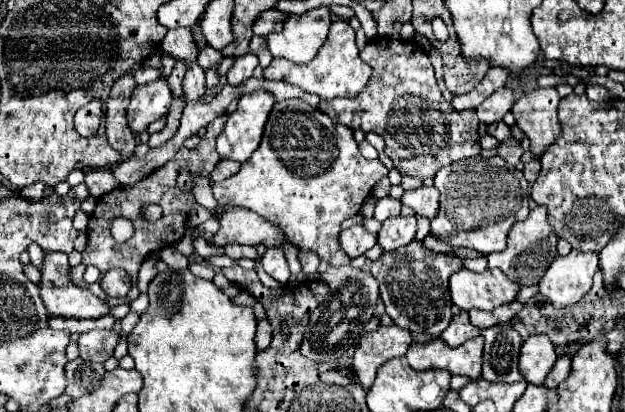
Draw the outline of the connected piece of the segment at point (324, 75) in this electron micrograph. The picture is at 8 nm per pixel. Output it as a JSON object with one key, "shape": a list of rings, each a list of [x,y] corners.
{"shape":[[[334,20],[330,26],[328,40],[324,42],[324,48],[320,48],[320,52],[316,54],[316,58],[312,62],[300,66],[300,64],[288,62],[288,60],[272,60],[272,64],[264,70],[264,78],[294,84],[294,86],[302,88],[304,92],[320,96],[322,100],[358,96],[370,80],[372,68],[360,58],[360,50],[356,46],[354,36],[356,34],[346,20]]]}

